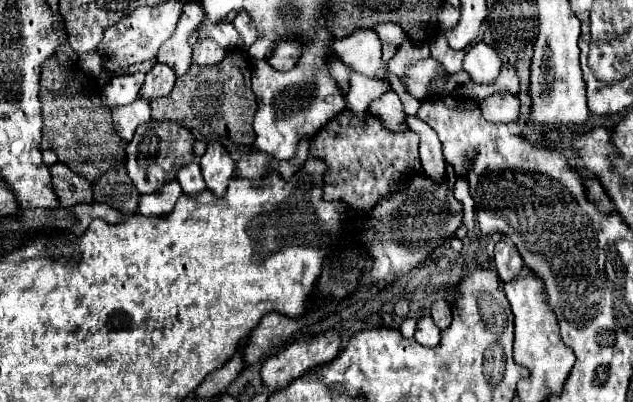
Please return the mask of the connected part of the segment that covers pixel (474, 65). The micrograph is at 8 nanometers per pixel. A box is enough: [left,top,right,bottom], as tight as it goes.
[463,43,501,83]

